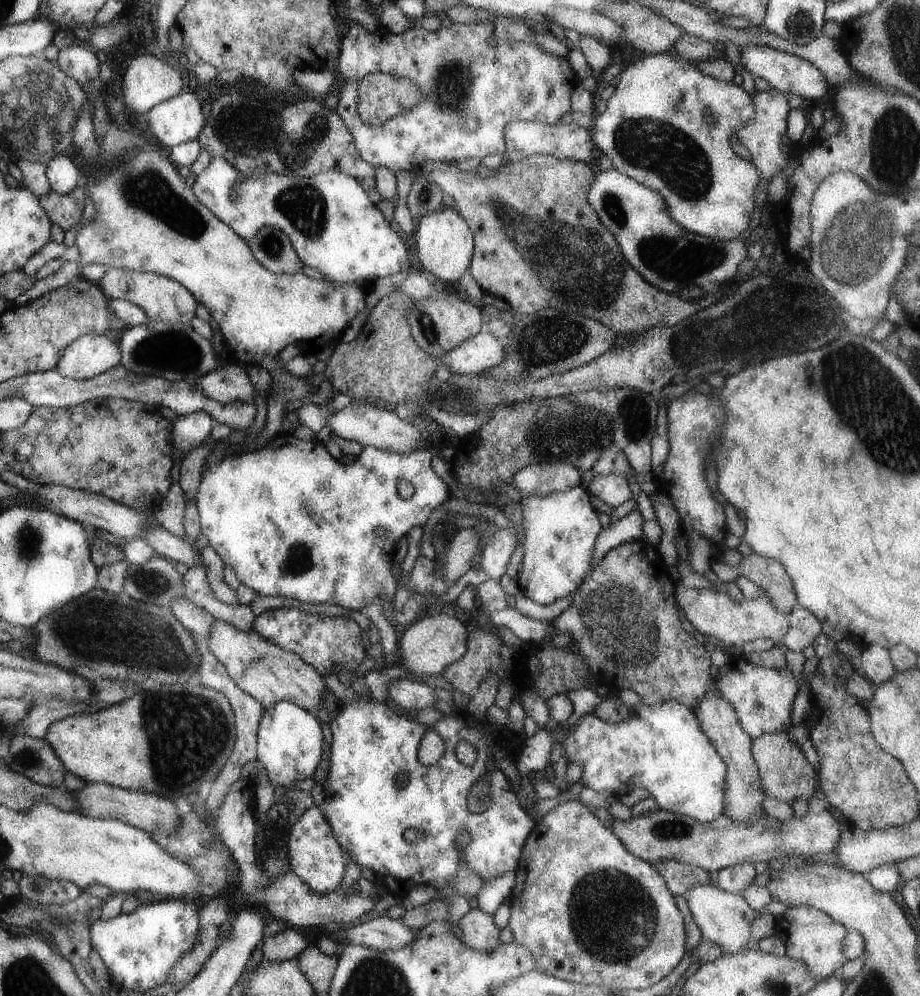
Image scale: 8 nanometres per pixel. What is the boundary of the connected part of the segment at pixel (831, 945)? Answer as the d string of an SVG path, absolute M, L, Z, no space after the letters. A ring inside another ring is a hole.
M790 907L782 914L786 928L776 928L786 947L786 955L800 959L809 968L809 971L824 980L832 976L835 970L847 962L843 955L843 942L849 930L834 922L827 914L820 913L810 907Z

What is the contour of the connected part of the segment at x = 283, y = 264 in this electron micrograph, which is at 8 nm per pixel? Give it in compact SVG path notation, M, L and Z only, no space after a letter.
M263 226L246 240L256 260L273 273L300 273L303 263L298 258L290 237L280 229Z

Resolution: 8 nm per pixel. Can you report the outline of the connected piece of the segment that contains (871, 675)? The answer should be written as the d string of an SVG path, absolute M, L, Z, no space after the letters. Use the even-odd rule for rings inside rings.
M876 645L863 648L860 660L865 676L875 687L890 680L897 671L892 664L889 650Z

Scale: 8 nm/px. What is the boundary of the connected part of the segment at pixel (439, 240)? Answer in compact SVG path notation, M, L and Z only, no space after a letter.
M451 208L426 213L417 219L416 248L425 270L444 282L456 282L468 270L473 255L473 232L468 223Z

